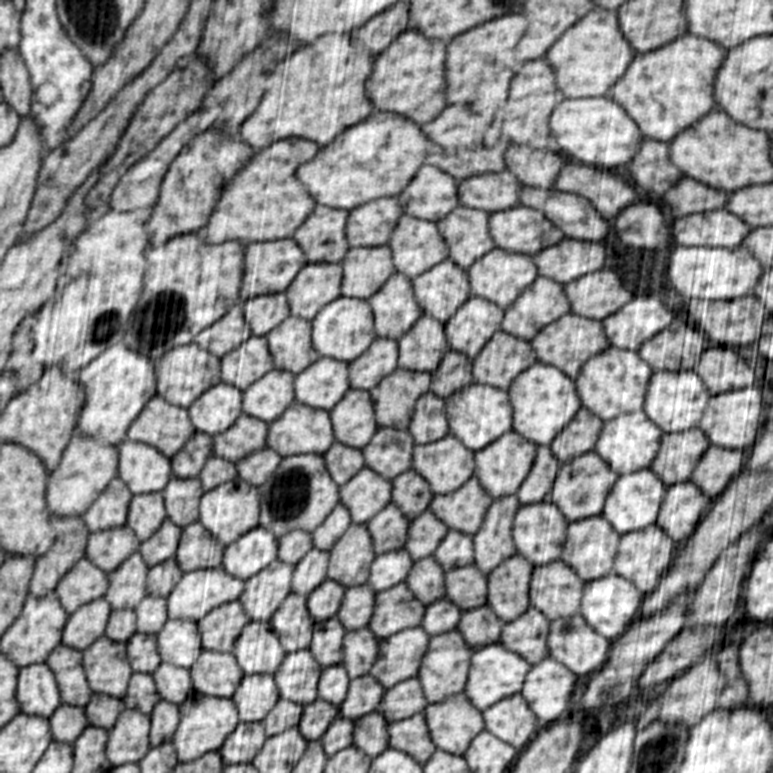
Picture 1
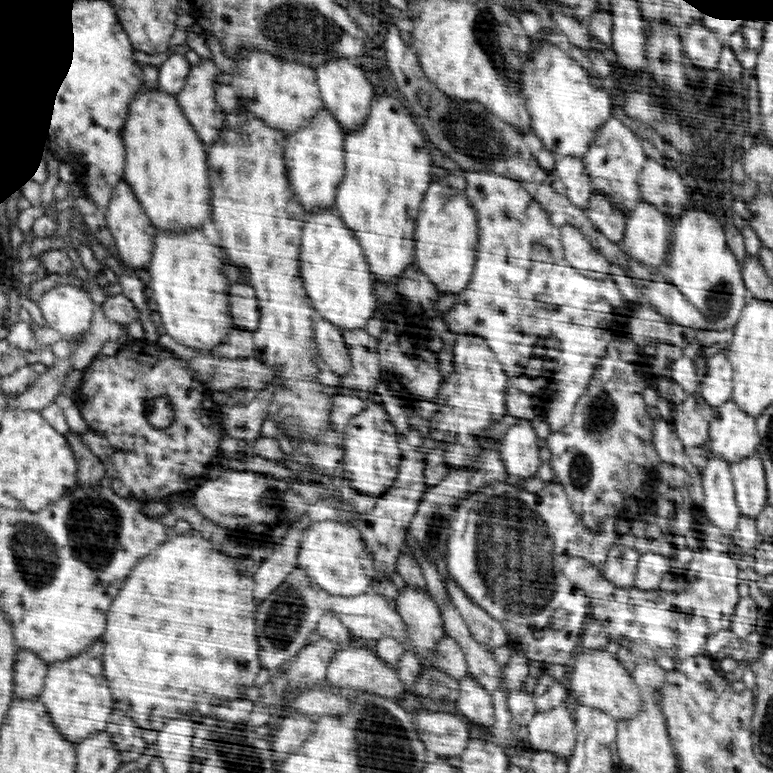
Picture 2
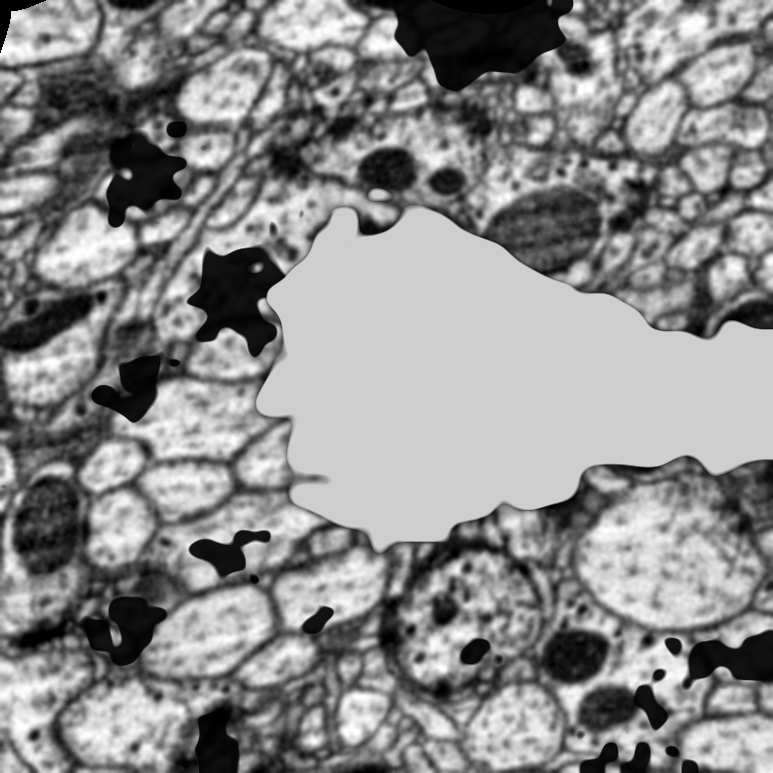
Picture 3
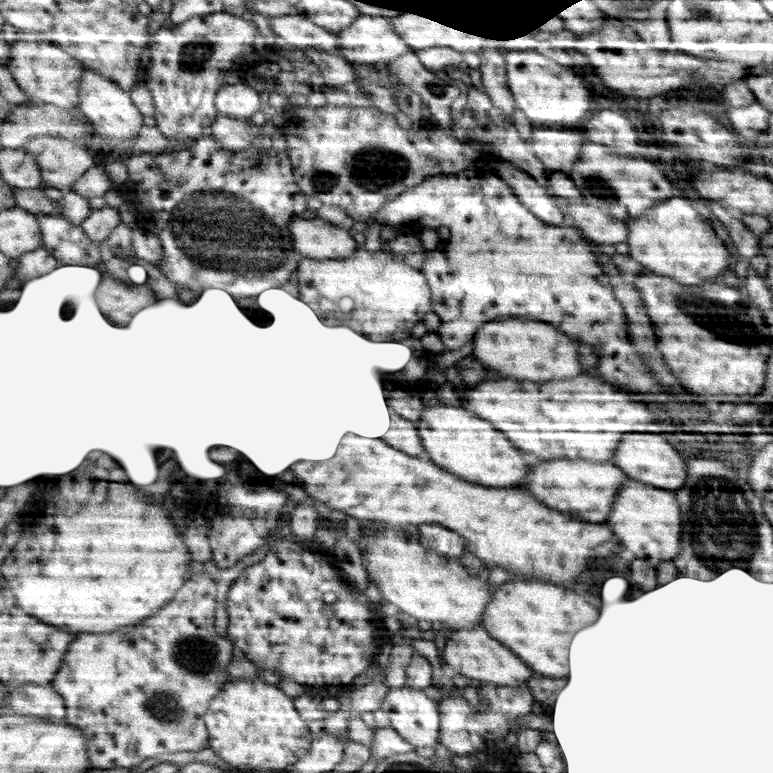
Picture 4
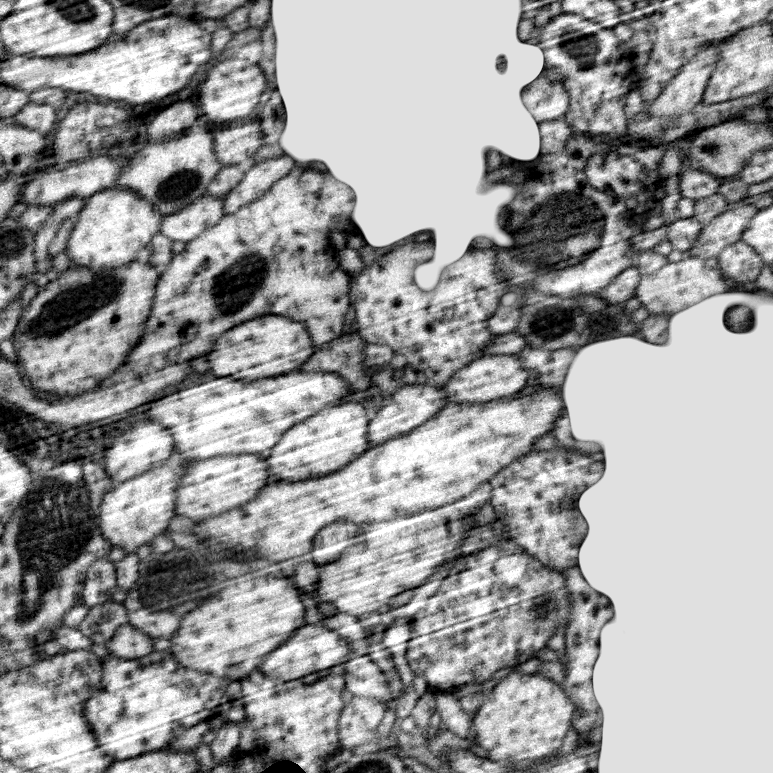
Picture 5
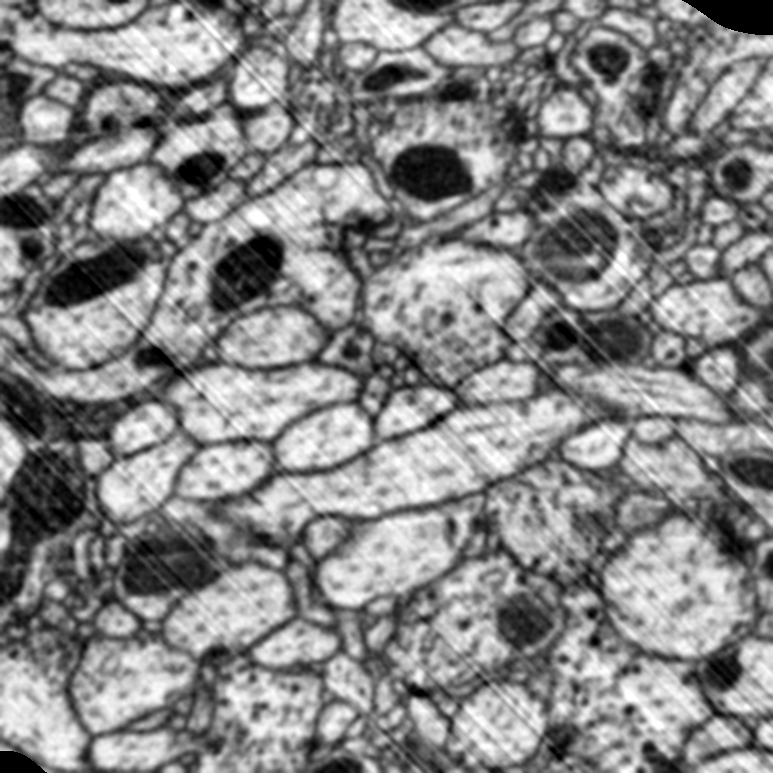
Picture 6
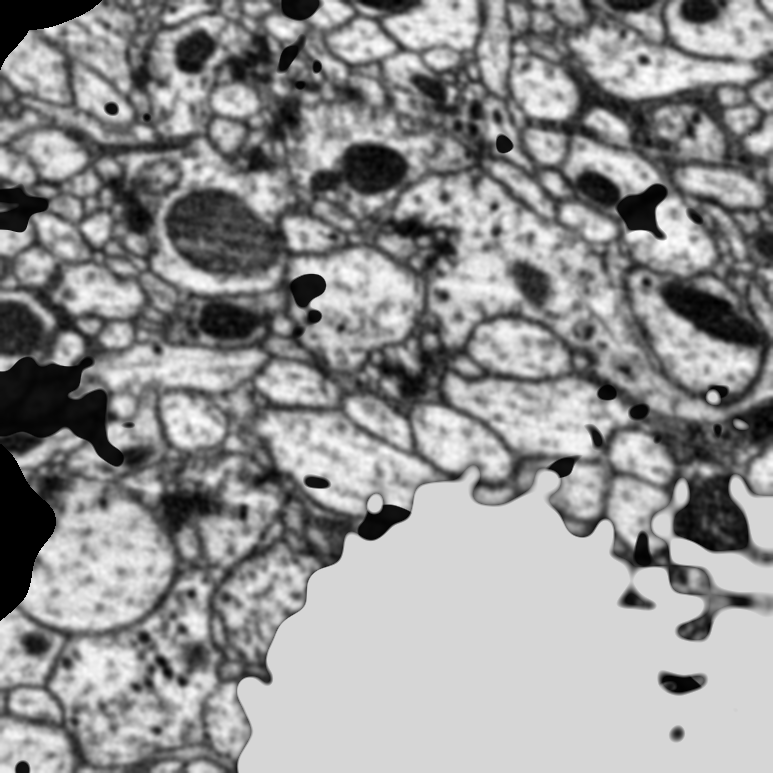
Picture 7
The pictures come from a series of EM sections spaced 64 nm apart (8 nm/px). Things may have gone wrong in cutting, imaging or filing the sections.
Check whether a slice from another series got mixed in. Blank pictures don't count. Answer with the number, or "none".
1

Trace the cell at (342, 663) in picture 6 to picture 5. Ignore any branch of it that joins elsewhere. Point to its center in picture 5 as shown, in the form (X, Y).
(364, 678)

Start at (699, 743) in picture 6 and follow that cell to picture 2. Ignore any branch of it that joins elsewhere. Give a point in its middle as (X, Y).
(30, 672)

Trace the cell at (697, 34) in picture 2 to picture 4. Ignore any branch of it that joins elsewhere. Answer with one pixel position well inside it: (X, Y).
(750, 122)

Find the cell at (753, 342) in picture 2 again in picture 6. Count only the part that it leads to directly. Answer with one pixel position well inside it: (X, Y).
(370, 18)

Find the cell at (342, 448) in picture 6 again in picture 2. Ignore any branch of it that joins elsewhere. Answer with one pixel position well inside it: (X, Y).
(337, 282)

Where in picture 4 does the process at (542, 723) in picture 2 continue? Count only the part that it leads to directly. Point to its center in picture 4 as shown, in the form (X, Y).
(61, 162)

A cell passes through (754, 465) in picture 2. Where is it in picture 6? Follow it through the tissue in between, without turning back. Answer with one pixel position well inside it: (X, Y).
(487, 18)

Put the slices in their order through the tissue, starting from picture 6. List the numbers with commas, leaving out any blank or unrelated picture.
6, 5, 7, 4, 3, 2

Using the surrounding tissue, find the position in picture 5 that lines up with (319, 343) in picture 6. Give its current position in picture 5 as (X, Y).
(316, 348)

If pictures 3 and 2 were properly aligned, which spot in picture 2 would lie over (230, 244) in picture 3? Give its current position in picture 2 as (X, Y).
(550, 253)

